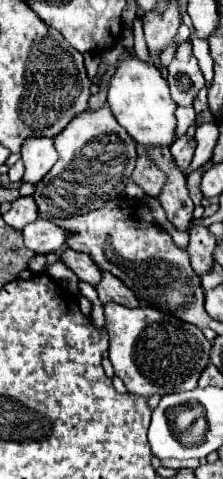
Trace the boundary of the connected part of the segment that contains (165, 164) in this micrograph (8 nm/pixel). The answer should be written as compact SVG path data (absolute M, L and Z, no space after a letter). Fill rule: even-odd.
M139 147L139 151L147 153L161 171L167 175L165 189L161 189L161 195L157 197L161 207L167 213L167 219L177 227L177 229L187 229L189 221L193 219L193 201L189 199L187 193L187 179L177 167L169 147L161 147L161 151L153 151L153 147Z

